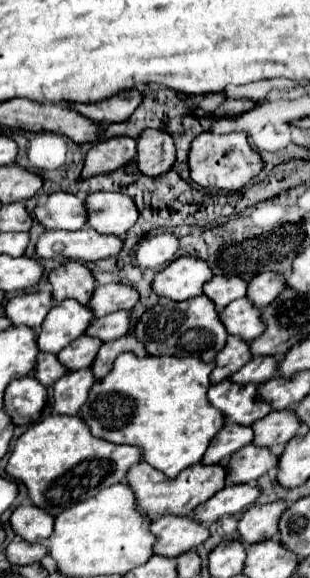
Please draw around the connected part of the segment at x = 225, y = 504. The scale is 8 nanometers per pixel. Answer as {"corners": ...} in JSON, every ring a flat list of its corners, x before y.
{"corners":[[251,483,227,485,225,489,221,489,221,493,217,493,217,497,211,497,209,501,205,501,205,505,199,505,197,509,193,509,191,517,199,523,211,525,225,515,243,513,259,497,259,493,261,491]]}

